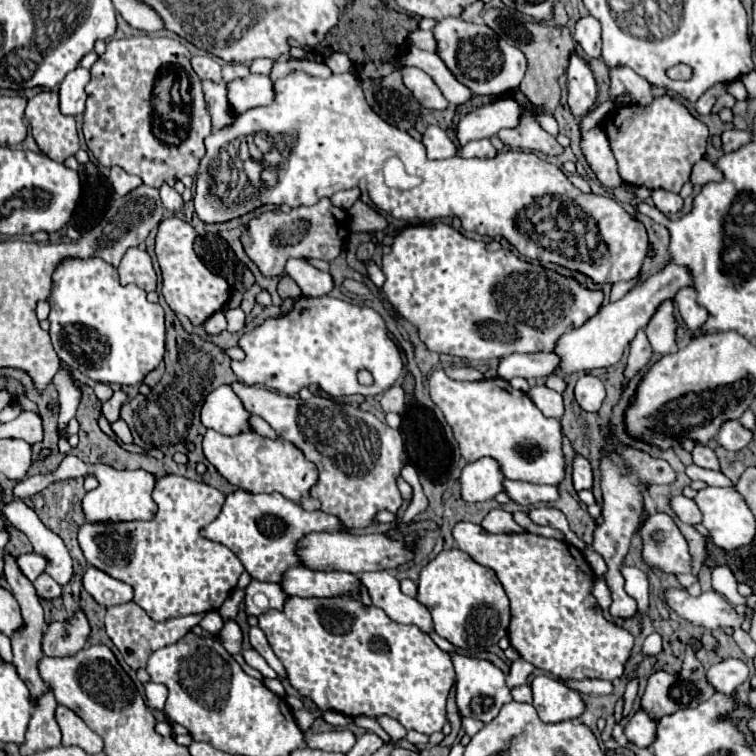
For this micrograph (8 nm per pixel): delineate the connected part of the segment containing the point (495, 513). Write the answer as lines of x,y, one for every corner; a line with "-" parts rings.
492,509
480,523
490,533
520,533
522,527
514,521
512,513
504,509

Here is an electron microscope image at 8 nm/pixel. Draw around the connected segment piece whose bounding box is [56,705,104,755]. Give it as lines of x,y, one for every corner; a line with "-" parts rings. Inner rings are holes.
58,705
56,721
62,729
62,745
82,747
88,755
96,755
102,751
104,741
98,733
94,733
74,711

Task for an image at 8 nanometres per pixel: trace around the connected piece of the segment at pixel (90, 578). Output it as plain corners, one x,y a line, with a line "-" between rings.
88,565
82,581
84,581
84,589
102,607
112,607
112,605
128,603
132,599
132,587
130,585
110,577
108,573
102,573
100,569
94,569
92,565

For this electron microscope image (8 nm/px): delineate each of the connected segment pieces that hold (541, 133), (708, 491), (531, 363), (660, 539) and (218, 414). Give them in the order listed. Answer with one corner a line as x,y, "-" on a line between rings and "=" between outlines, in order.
522,115
522,121
514,129
502,129
498,137
504,141
508,147
518,147
518,149
530,149
530,151
540,151
544,155
560,155
564,149
562,145
546,133
534,115
=
706,487
696,493
696,505
702,511
702,525
708,529
712,541
724,549
734,551
742,545
748,545
754,539
754,525
752,525
752,511
748,509
746,501
736,493
736,487
=
512,353
498,363
498,377
510,381
514,377
534,379
548,377
556,371
558,357
554,353
=
654,513
642,527
642,557
666,573
690,573
688,543
670,515
=
228,385
214,389
202,405
202,423
222,435
252,431
250,417
252,413
242,405
240,397

